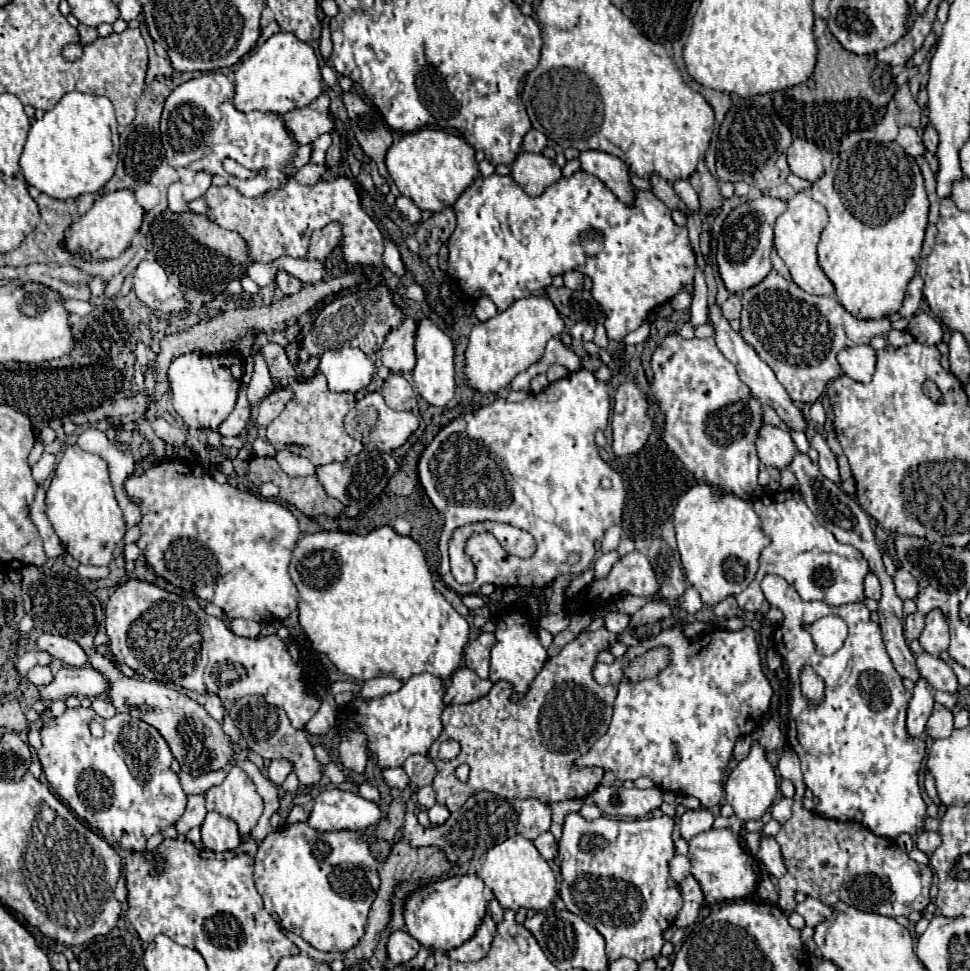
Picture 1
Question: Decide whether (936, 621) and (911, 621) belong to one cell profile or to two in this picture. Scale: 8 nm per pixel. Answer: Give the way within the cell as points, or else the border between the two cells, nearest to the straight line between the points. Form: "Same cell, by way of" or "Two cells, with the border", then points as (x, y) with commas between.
Two cells, with the border (919, 640), (919, 637), (921, 636), (921, 633), (924, 629), (925, 616)

